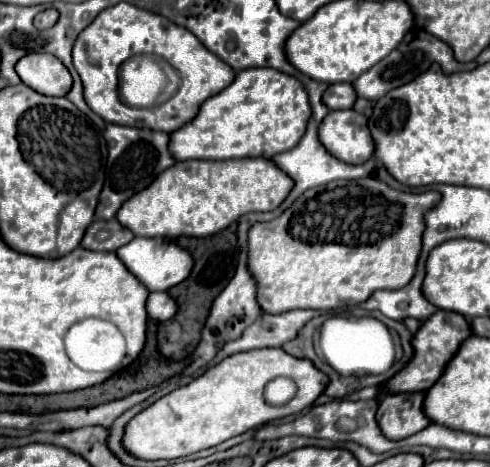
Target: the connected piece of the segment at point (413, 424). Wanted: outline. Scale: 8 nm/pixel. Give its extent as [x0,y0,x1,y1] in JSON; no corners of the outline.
[377,392,429,440]

